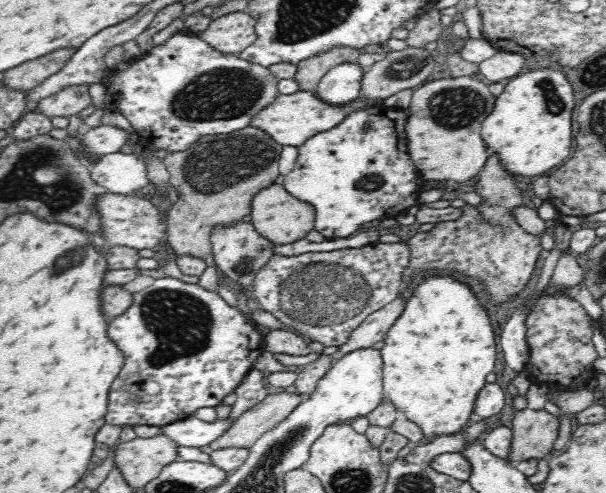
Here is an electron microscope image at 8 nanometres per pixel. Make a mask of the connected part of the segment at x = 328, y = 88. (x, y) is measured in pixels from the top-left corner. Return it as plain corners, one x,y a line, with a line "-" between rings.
344,62
322,76
315,94
330,104
346,104
360,96
362,69
358,62

